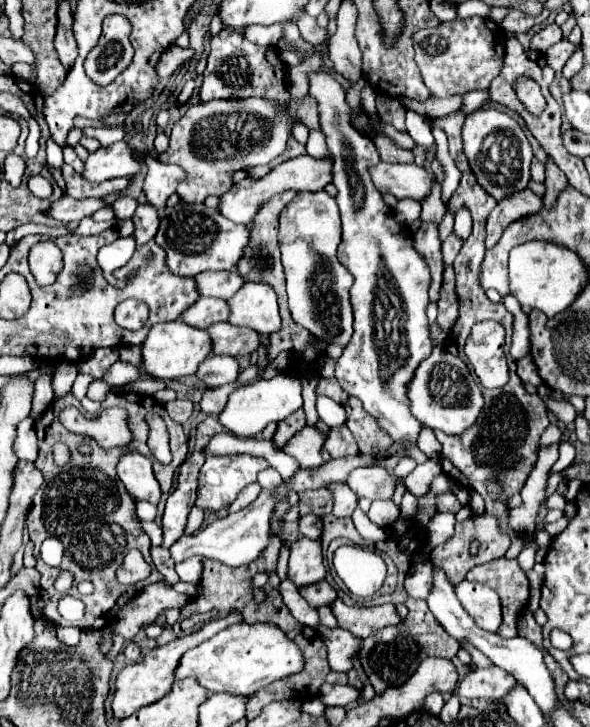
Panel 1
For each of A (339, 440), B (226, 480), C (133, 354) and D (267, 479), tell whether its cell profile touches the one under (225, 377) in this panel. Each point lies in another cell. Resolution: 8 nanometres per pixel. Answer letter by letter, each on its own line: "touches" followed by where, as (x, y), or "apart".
A: apart
B: apart
C: apart
D: apart

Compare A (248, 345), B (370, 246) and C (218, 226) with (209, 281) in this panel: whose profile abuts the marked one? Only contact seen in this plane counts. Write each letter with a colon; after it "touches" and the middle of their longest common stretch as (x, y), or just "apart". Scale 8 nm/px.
A: apart
B: apart
C: touches (214, 270)

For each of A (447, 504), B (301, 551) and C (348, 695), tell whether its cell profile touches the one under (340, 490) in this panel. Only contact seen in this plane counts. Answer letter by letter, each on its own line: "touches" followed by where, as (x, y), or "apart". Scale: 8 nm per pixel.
A: apart
B: apart
C: apart

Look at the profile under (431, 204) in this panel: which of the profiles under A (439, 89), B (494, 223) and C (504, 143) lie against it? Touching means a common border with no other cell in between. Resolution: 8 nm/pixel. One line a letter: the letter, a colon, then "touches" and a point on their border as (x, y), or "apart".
A: apart
B: apart
C: apart

